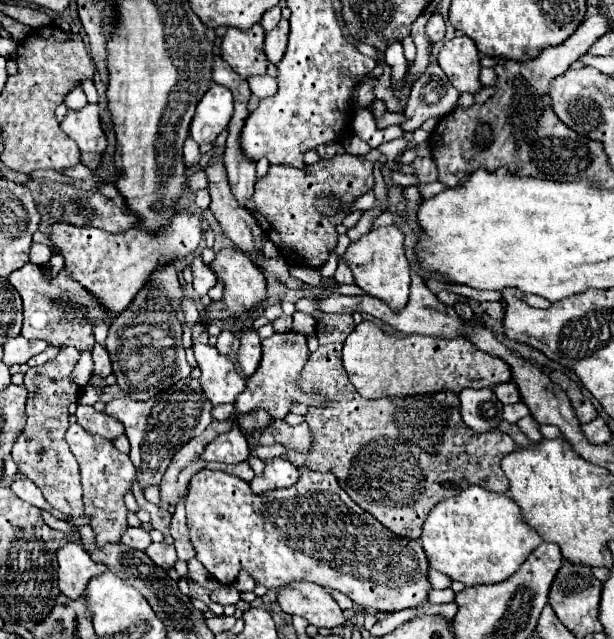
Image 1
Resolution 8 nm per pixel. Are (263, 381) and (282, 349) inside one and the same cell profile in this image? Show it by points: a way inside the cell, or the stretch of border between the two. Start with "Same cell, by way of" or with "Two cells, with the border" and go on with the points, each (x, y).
Same cell, by way of (281, 371)

